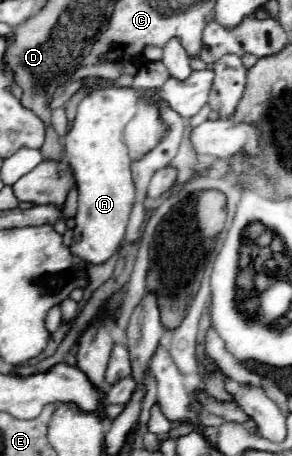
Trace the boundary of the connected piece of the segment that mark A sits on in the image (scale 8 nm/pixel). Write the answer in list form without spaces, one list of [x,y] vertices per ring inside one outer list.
[[[212,70],[192,72],[186,80],[168,78],[162,88],[100,88],[90,92],[76,110],[72,128],[64,134],[64,152],[78,184],[78,212],[70,250],[88,264],[106,262],[124,242],[128,216],[136,188],[130,166],[166,136],[168,126],[160,116],[160,104],[168,104],[184,118],[192,118],[206,102],[212,88]]]

